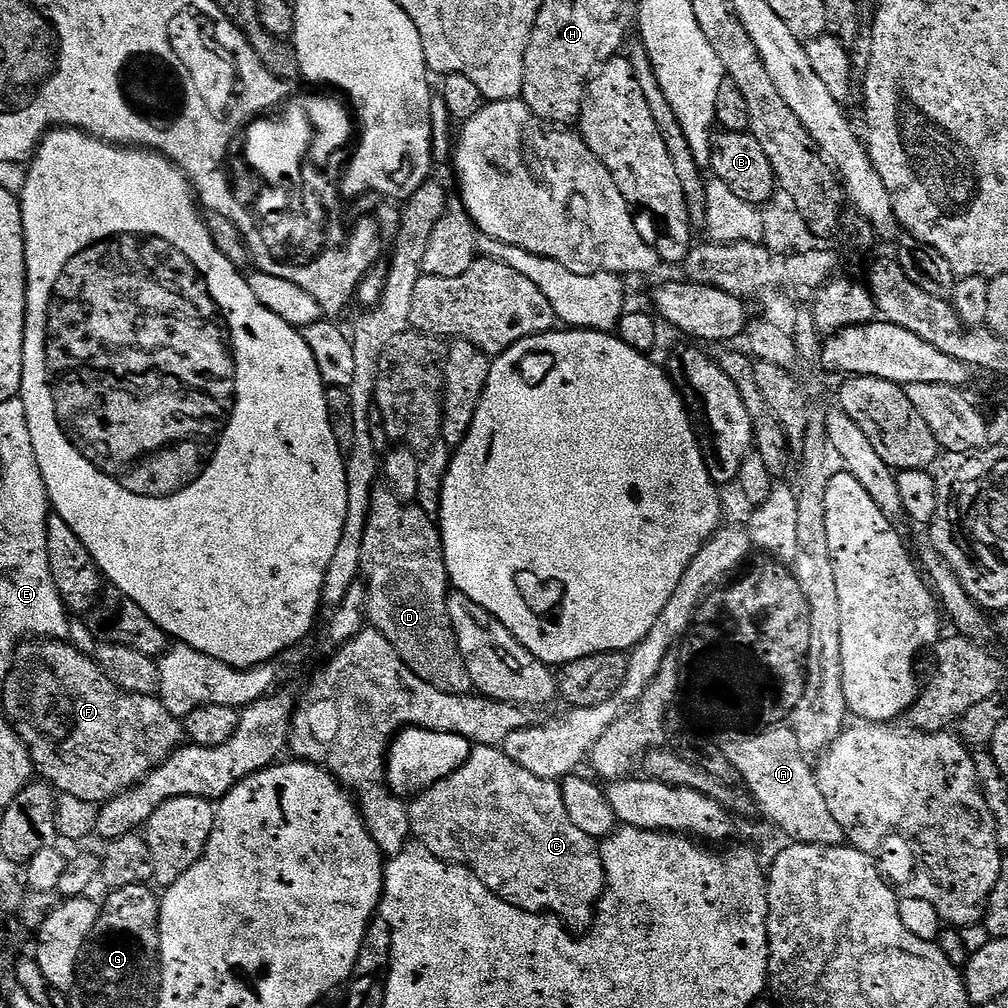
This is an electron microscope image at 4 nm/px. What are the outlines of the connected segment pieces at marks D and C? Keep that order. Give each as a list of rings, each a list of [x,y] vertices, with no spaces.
[[[383,490],[373,491],[372,505],[368,511],[366,518],[366,530],[362,534],[362,558],[360,559],[360,576],[362,577],[362,588],[366,593],[364,601],[364,611],[366,620],[371,627],[378,630],[378,634],[382,634],[382,638],[386,638],[386,642],[390,642],[390,646],[394,646],[394,650],[398,654],[398,658],[402,658],[402,662],[414,674],[418,674],[418,678],[422,678],[422,682],[430,682],[430,686],[434,686],[443,692],[453,692],[456,696],[463,696],[473,691],[470,676],[466,674],[466,668],[460,658],[460,652],[456,649],[456,638],[452,634],[452,623],[448,617],[448,593],[450,591],[450,581],[448,571],[446,570],[446,562],[444,561],[444,551],[440,542],[440,530],[437,521],[433,519],[429,513],[422,511],[415,503],[404,503],[393,494],[392,491]]]
[[[482,744],[473,747],[470,758],[454,774],[419,793],[407,810],[411,839],[417,840],[423,851],[448,864],[468,868],[502,902],[523,912],[556,916],[572,930],[592,927],[596,905],[606,887],[600,850],[593,837],[582,834],[570,822],[557,781],[538,778],[510,762],[499,747]]]

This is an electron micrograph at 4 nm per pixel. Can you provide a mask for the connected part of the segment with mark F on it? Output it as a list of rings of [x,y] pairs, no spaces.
[[[41,639],[37,644],[40,645],[30,649],[25,656],[23,653],[9,672],[8,681],[2,686],[2,710],[28,747],[35,775],[51,784],[57,793],[103,805],[105,800],[112,800],[135,784],[141,784],[185,743],[181,717],[170,714],[155,695],[140,695],[120,689],[107,678],[95,659],[84,653],[87,651],[71,642]]]

